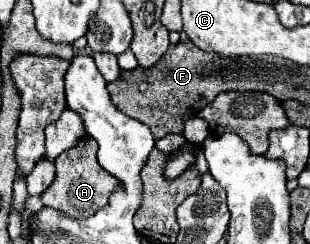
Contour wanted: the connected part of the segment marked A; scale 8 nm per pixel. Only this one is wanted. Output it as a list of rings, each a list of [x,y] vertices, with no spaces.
[[[85,137],[83,141],[79,141],[79,145],[59,155],[55,167],[57,167],[55,181],[41,195],[41,203],[59,209],[73,219],[85,219],[95,215],[101,207],[109,203],[109,197],[117,187],[117,179],[103,171],[103,167],[97,163],[97,143],[91,137]]]

